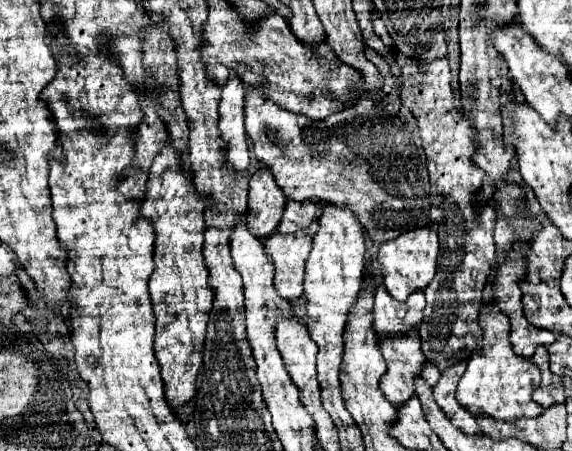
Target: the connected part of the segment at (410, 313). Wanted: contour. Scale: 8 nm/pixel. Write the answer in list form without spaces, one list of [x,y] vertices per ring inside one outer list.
[[[380,285],[374,293],[374,329],[382,335],[396,335],[406,331],[406,327],[418,327],[422,323],[424,293],[414,291],[410,297],[400,303],[390,299],[388,291]]]

